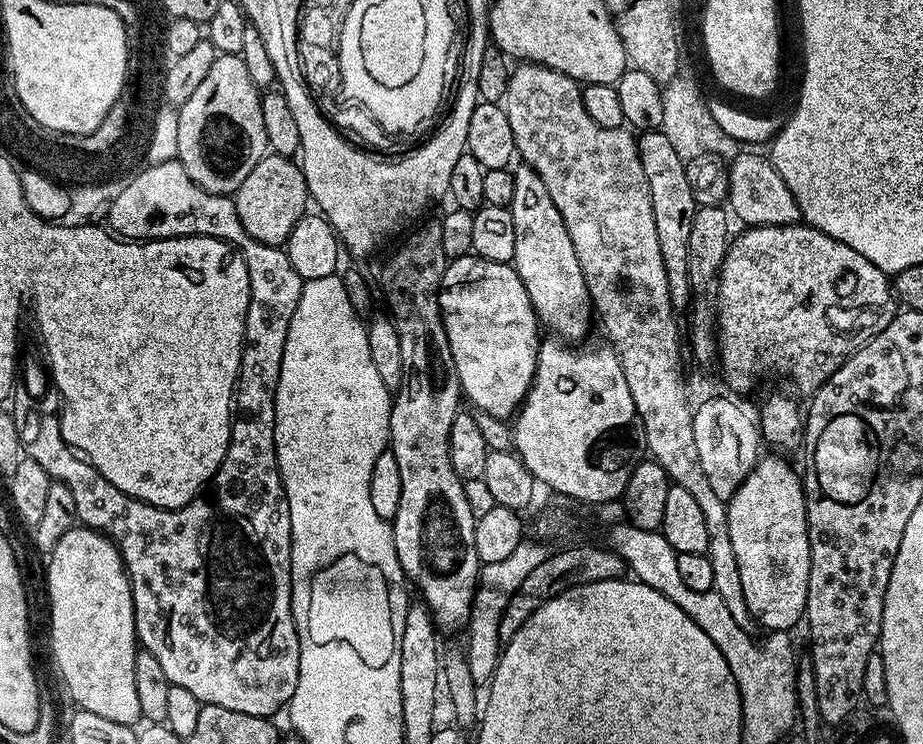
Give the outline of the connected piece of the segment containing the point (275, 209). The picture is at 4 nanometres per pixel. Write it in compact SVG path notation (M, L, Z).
M265 154L234 193L236 213L248 240L260 246L287 245L294 226L310 208L308 187L301 165L295 159Z

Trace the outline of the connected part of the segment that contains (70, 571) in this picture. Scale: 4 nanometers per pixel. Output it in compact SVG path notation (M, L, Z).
M73 526L66 530L66 534L62 534L62 538L58 538L47 560L48 600L52 603L52 656L56 659L56 668L69 694L80 703L77 705L83 711L102 714L102 718L110 718L110 722L135 725L141 719L138 694L134 691L138 641L132 583L128 581L128 573L124 570L120 549L97 529Z

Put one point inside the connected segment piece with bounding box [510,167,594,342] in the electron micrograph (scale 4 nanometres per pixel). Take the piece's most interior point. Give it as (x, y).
(544, 258)

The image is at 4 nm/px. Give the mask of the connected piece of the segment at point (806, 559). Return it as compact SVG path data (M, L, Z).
M772 454L776 456L764 456L761 455L759 459L752 469L749 470L747 478L743 480L743 482L738 486L738 490L731 496L730 499L726 501L727 509L728 509L728 520L729 520L729 536L730 536L730 543L734 550L734 557L737 559L738 564L738 573L741 575L742 580L742 594L745 595L745 604L748 607L749 614L751 619L755 621L757 624L760 623L762 627L768 628L767 630L792 630L792 627L795 626L796 623L803 621L806 616L806 609L808 606L808 583L810 582L810 542L808 541L808 515L806 514L806 506L804 505L804 486L801 480L801 477L798 475L797 469L796 472L794 469L791 468L790 465L787 464L786 461L783 460L785 458L783 455L780 454Z

